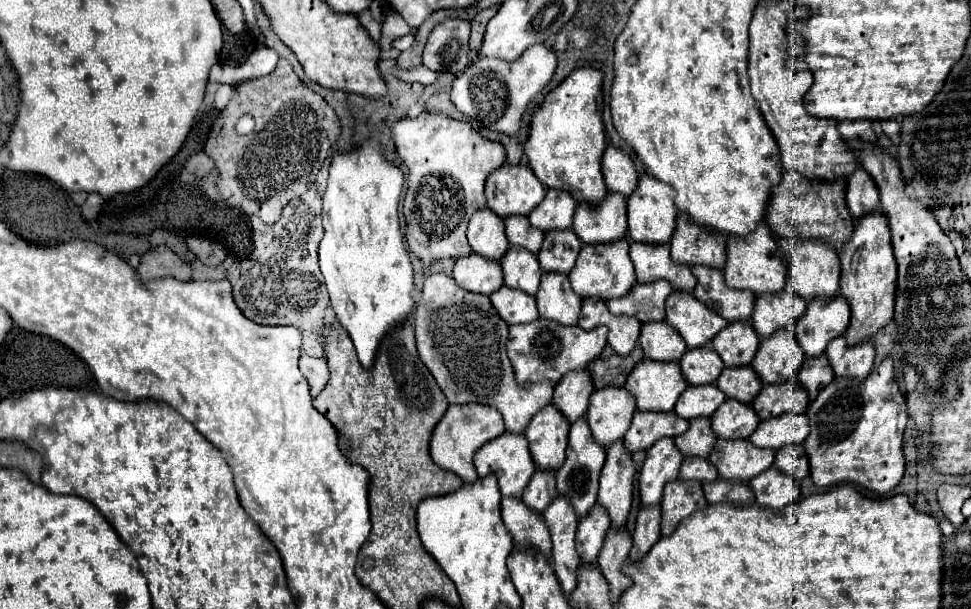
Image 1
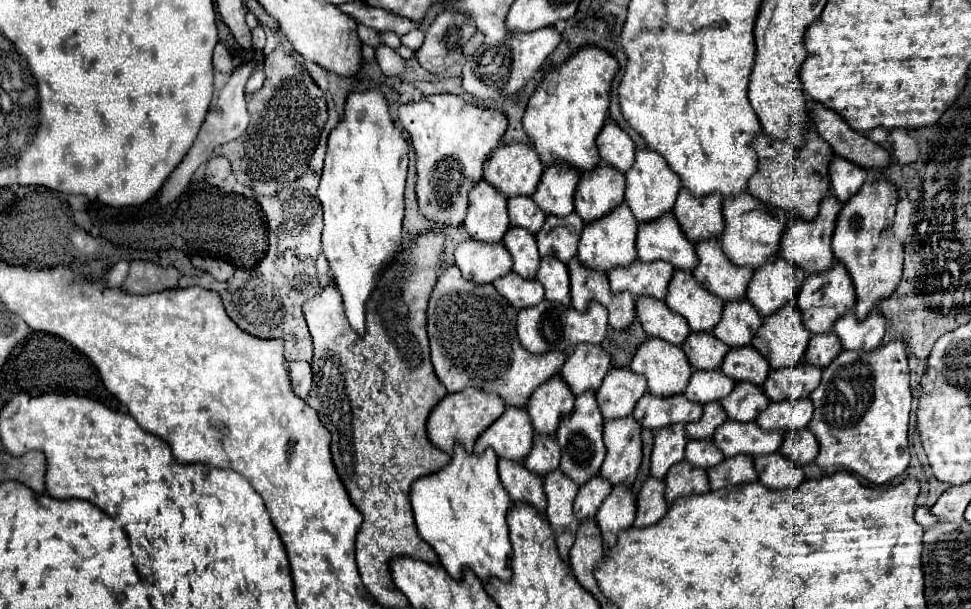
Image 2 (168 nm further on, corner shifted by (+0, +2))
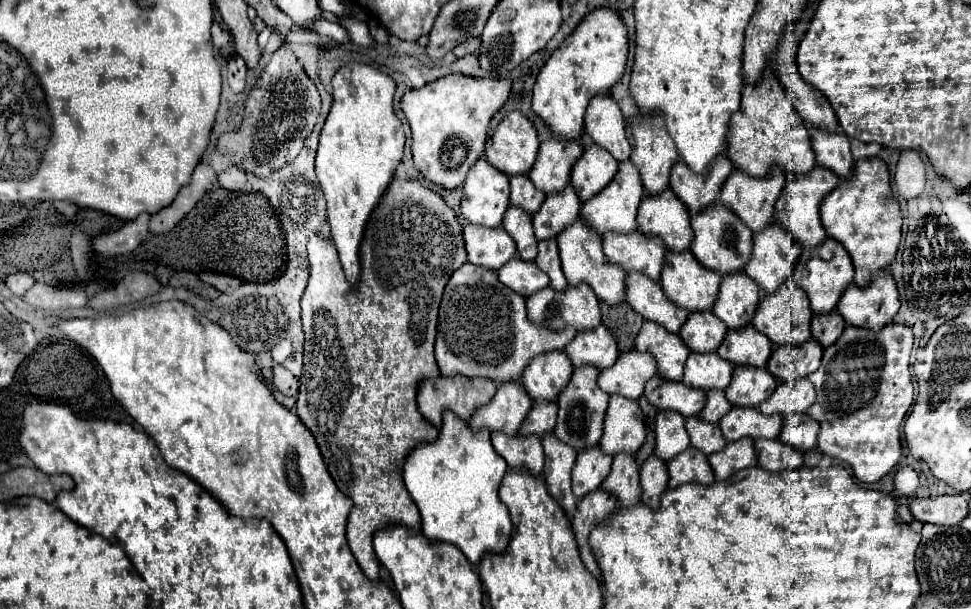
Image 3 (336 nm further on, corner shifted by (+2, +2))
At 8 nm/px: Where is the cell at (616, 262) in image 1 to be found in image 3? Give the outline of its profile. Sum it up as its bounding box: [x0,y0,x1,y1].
[581,159,645,235]

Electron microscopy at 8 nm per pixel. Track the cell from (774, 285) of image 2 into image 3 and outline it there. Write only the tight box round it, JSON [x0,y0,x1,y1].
[745,221,801,293]

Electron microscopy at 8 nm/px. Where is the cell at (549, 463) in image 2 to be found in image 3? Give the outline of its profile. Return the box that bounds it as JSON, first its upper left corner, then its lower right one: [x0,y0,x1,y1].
[519,401,557,437]

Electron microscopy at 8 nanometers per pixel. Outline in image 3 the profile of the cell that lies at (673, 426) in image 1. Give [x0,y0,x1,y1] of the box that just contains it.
[645,375,705,417]

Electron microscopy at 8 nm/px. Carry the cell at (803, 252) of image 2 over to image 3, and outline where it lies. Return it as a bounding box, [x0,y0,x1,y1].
[775,165,839,249]

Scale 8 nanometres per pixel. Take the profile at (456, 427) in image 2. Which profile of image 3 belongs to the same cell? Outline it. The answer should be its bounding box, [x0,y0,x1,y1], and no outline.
[417,375,497,427]

